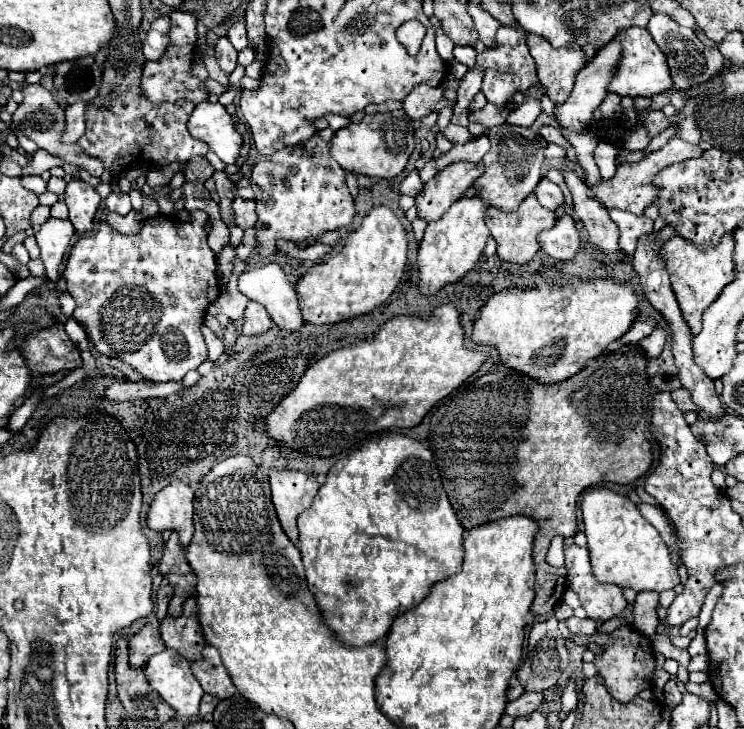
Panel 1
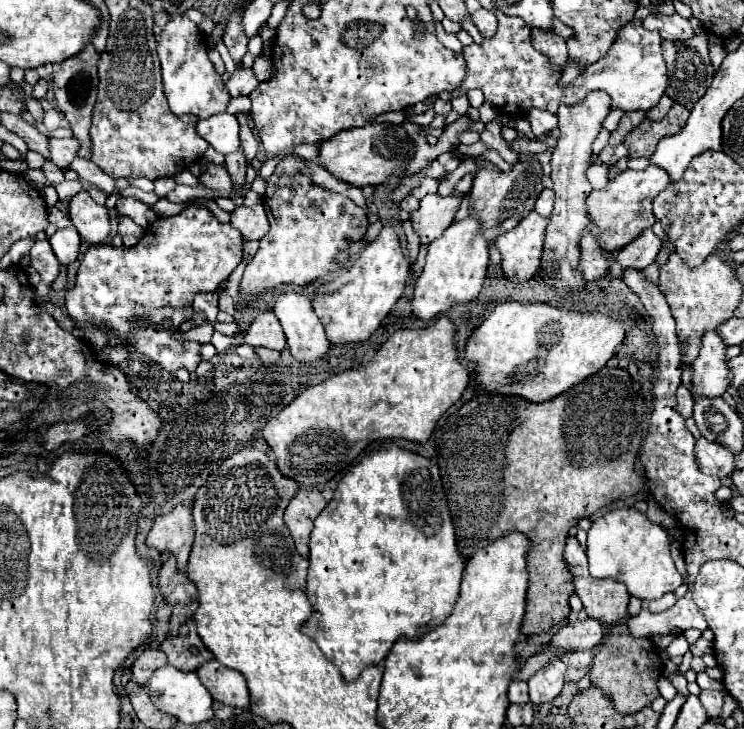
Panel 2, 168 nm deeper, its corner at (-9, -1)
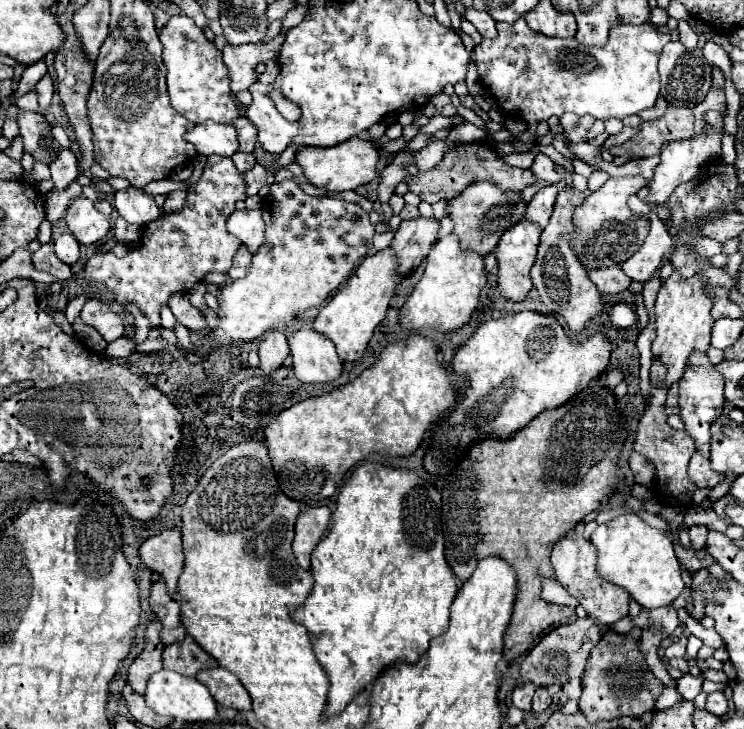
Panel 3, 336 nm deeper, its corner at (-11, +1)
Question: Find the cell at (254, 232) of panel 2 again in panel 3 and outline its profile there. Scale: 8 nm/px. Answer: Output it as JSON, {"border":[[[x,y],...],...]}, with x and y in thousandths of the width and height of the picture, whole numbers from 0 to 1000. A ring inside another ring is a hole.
{"border":[[[317,288],[306,299],[306,318],[341,348],[355,335],[355,302],[349,288]]]}

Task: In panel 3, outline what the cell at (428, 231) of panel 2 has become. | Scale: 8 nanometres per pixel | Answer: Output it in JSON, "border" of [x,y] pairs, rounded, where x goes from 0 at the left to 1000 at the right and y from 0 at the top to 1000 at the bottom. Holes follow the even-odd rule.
{"border":[[[554,299],[543,302],[532,316],[527,340],[538,359],[538,376],[551,376],[565,365],[565,359],[575,351],[578,340],[586,335],[586,321],[591,316],[591,305],[581,299]]]}

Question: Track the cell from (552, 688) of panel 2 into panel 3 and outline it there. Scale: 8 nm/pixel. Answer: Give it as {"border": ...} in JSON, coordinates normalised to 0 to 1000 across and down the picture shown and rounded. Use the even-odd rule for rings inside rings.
{"border":[[[720,944],[718,963],[715,963],[715,974],[718,974],[718,977],[728,977],[728,974],[734,974],[739,966],[742,966],[742,955],[739,955],[737,944]]]}

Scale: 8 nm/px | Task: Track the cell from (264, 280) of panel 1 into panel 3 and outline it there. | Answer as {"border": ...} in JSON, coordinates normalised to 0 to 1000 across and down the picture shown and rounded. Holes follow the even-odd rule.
{"border":[[[419,442],[406,444],[387,461],[390,486],[395,491],[398,519],[414,527],[449,524],[457,516],[460,494],[449,472],[419,450]]]}

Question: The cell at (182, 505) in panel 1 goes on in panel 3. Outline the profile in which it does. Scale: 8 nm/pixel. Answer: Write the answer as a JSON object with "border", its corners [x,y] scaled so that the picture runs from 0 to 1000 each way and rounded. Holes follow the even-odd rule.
{"border":[[[239,722],[223,724],[215,733],[196,738],[188,749],[188,768],[207,785],[215,785],[223,796],[226,812],[237,809],[239,793],[247,779],[245,730]]]}

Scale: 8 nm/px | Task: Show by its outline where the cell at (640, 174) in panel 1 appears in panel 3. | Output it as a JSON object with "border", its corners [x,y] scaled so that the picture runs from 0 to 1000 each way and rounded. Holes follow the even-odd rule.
{"border":[[[863,239],[839,241],[839,244],[820,244],[809,258],[796,263],[772,288],[769,305],[777,313],[777,324],[772,329],[772,343],[780,354],[780,359],[788,365],[788,370],[817,365],[817,362],[823,362],[823,357],[836,362],[863,337],[863,332],[871,321],[874,302],[855,296],[844,285],[844,272],[871,252],[874,252],[874,247],[868,247]]]}

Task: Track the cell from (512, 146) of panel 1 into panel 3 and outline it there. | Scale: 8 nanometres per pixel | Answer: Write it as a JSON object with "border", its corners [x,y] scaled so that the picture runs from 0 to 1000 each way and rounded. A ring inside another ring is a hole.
{"border":[[[637,250],[634,255],[629,255],[616,272],[610,272],[605,277],[602,294],[610,305],[610,321],[618,326],[618,335],[624,343],[640,343],[648,351],[659,348],[672,324],[688,313],[699,299],[704,299],[707,291],[707,277],[702,277],[699,272],[702,263],[677,263],[675,258],[669,258],[669,252],[661,250]]]}

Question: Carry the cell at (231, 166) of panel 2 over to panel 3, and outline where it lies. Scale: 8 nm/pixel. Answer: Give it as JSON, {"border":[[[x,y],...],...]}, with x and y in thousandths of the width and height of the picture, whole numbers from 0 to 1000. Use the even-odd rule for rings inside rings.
{"border":[[[323,159],[312,167],[320,178],[320,195],[323,195],[323,209],[331,209],[336,211],[344,200],[344,173],[331,162],[331,159]]]}

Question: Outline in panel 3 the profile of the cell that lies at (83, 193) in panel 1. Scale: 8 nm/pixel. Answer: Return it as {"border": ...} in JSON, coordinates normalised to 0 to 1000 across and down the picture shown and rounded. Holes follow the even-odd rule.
{"border":[[[113,269],[94,277],[86,302],[108,335],[134,332],[148,316],[145,296],[132,291],[126,277]]]}

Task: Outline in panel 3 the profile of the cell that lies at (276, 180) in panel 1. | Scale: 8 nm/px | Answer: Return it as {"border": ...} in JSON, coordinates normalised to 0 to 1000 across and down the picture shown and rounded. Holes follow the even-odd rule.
{"border":[[[395,247],[368,250],[363,255],[363,266],[352,274],[352,291],[358,305],[358,332],[339,351],[333,376],[325,384],[315,384],[304,395],[298,395],[298,414],[293,425],[296,447],[282,455],[282,472],[306,475],[325,466],[341,466],[352,464],[358,453],[384,455],[403,425],[433,417],[446,398],[465,387],[481,359],[500,340],[503,310],[497,307],[495,294],[481,280],[435,269],[414,269]]]}

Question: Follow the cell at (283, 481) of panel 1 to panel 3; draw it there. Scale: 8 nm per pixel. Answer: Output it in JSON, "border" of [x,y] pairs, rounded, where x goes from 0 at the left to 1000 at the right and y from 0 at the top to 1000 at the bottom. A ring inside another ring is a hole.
{"border":[[[414,694],[403,702],[398,713],[398,738],[392,754],[401,774],[409,782],[417,779],[417,760],[425,749],[425,741],[433,738],[441,713],[444,713],[444,700],[438,694]]]}

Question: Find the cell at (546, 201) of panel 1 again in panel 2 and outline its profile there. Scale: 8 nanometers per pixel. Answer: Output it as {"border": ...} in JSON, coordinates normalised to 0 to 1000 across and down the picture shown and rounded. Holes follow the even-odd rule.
{"border":[[[728,261],[726,269],[723,269],[723,274],[720,274],[720,280],[718,280],[718,288],[726,296],[737,299],[739,296],[739,288],[742,288],[742,280],[745,280],[745,263],[742,261]]]}

